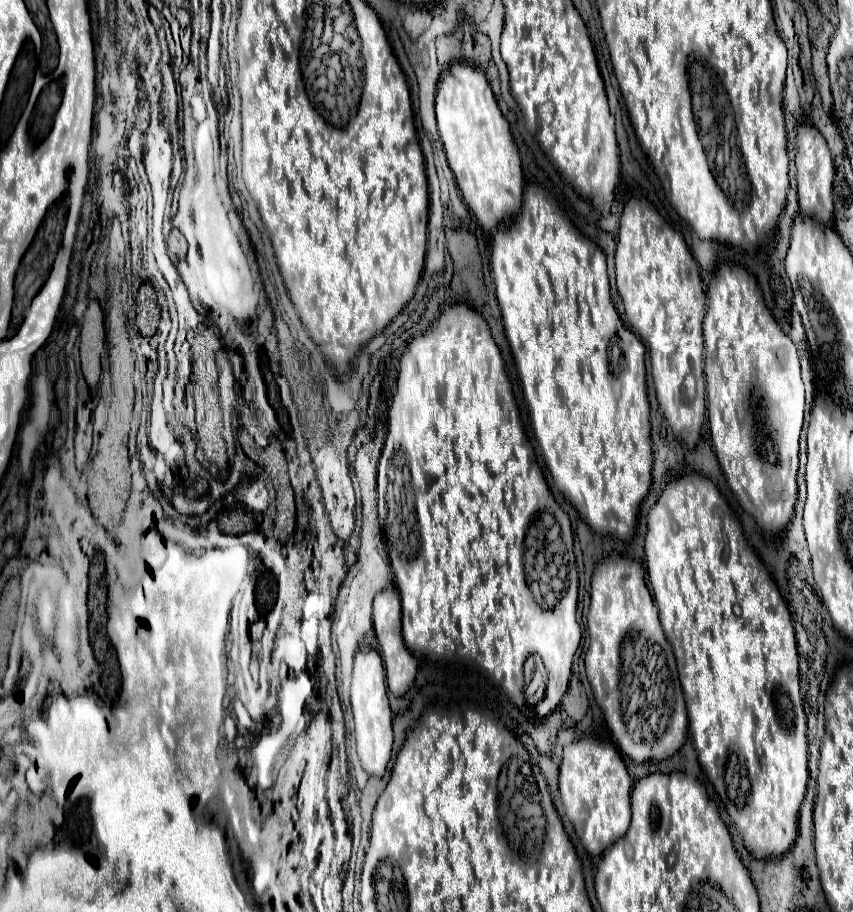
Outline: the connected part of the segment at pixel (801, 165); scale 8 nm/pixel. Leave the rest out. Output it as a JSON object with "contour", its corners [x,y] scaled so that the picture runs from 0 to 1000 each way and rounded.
{"contour":[[[936,134],[933,138],[933,197],[936,197],[936,219],[943,237],[959,239],[964,246],[975,241],[975,197],[978,197],[978,175],[973,171],[968,154],[952,140],[950,134]]]}

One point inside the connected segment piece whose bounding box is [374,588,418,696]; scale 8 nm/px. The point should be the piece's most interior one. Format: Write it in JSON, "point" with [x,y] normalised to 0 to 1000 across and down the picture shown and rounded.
{"point":[470,732]}

